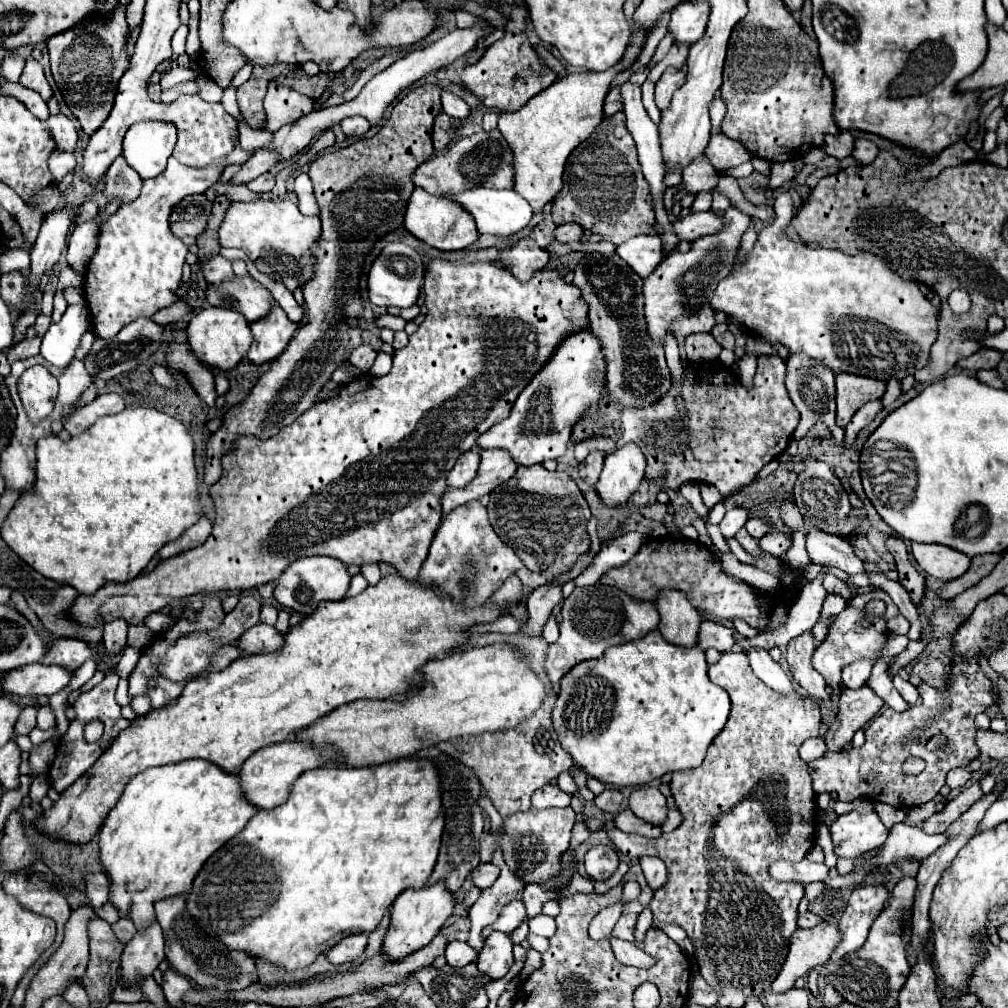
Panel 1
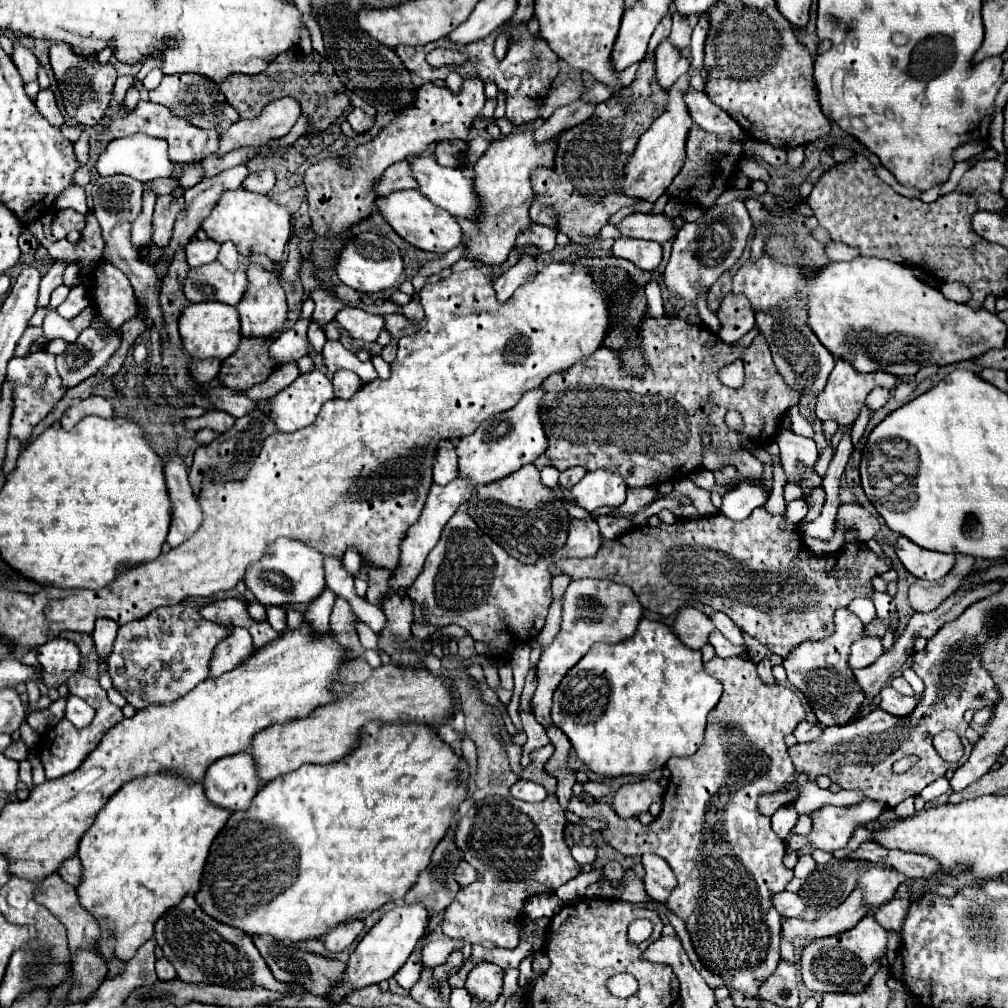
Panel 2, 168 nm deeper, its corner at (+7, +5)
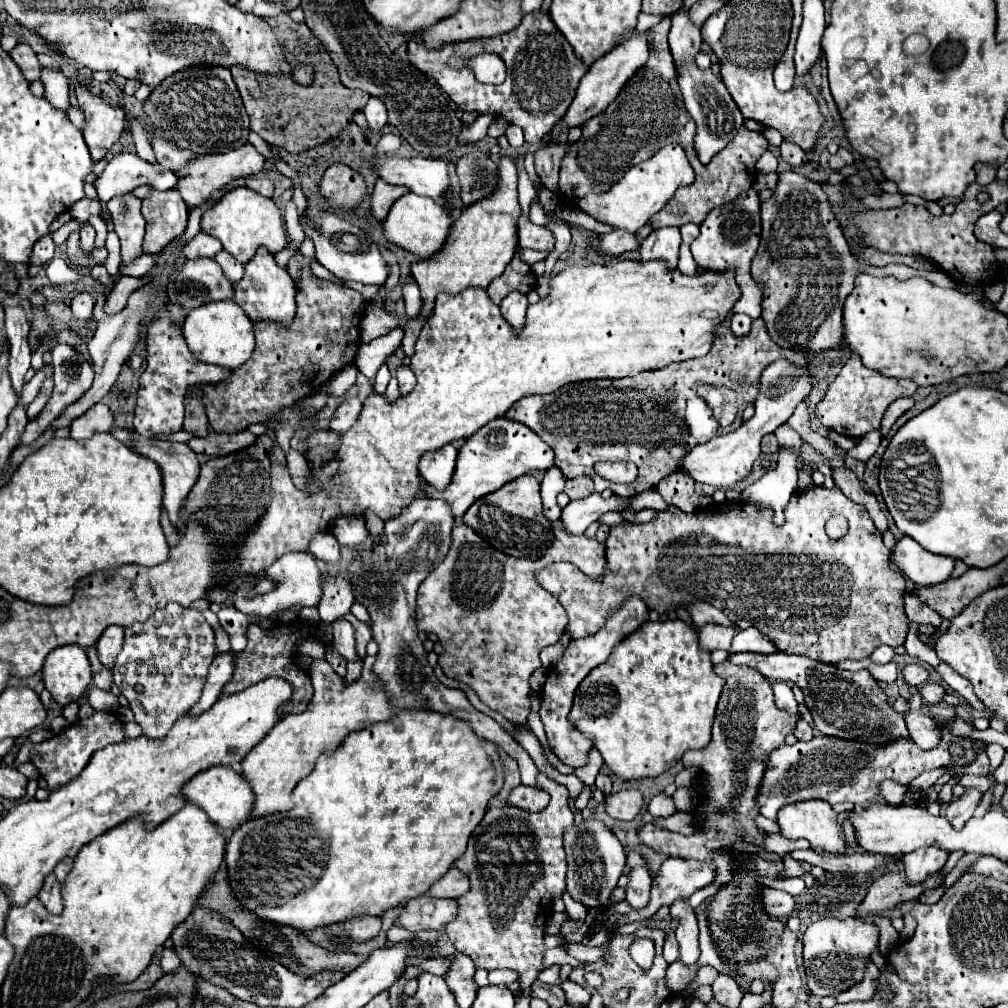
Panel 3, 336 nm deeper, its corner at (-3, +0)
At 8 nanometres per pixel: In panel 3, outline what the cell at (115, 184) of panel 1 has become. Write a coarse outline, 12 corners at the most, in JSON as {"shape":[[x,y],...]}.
{"shape":[[123,194],[107,202],[121,260],[141,256],[141,200]]}

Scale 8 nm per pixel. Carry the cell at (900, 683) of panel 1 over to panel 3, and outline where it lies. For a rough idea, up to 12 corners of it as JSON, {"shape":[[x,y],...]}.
{"shape":[[929,682],[911,688],[925,704],[939,704],[945,698],[943,684]]}

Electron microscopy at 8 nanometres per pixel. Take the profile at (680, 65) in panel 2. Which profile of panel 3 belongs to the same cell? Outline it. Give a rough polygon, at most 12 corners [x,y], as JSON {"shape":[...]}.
{"shape":[[687,10],[673,14],[669,46],[675,62],[701,50],[701,30]]}

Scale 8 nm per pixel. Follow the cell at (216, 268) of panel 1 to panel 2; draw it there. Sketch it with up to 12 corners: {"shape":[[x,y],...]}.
{"shape":[[191,239],[187,263],[191,269],[217,259],[219,243]]}

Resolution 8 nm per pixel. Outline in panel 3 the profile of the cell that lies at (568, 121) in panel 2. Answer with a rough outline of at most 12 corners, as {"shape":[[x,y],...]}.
{"shape":[[569,142],[543,144],[535,170],[545,188],[557,192],[561,158]]}

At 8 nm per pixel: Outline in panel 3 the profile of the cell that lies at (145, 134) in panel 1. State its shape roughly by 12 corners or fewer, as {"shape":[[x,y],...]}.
{"shape":[[117,154],[93,182],[101,204],[141,184],[169,190],[177,176],[137,154]]}

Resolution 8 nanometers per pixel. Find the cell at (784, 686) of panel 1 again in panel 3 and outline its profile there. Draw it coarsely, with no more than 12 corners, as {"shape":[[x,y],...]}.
{"shape":[[707,602],[687,606],[687,612],[697,628],[703,624],[731,622]]}

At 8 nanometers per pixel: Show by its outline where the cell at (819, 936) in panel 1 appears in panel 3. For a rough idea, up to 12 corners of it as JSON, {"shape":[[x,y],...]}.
{"shape":[[903,872],[875,880],[855,916],[875,916],[943,884],[939,872],[909,884]]}

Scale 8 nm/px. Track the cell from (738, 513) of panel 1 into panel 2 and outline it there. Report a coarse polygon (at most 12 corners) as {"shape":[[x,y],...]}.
{"shape":[[741,481],[719,511],[743,521],[765,501],[765,485]]}

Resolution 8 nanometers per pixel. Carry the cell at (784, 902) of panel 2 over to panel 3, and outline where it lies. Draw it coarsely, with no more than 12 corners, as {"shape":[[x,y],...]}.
{"shape":[[761,888],[765,912],[787,918],[795,910],[793,896]]}

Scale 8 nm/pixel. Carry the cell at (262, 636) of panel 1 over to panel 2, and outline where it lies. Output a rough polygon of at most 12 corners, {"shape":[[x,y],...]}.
{"shape":[[235,627],[213,653],[211,675],[219,677],[253,653],[247,629]]}

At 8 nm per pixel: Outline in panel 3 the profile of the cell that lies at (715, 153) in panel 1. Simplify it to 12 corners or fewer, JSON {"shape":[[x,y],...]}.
{"shape":[[683,62],[677,82],[697,124],[701,164],[745,118],[713,70]]}

